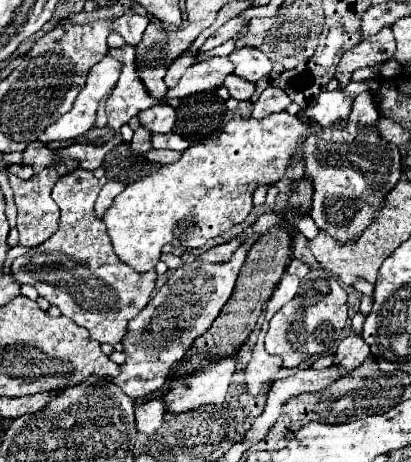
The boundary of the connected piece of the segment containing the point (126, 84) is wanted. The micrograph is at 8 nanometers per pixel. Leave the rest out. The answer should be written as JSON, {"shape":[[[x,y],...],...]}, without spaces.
{"shape":[[[133,46],[109,48],[109,54],[119,58],[123,64],[119,82],[107,100],[109,126],[113,130],[119,130],[141,110],[151,108],[155,104],[155,98],[151,98],[145,86],[139,82],[139,72],[135,70],[135,48]]]}

